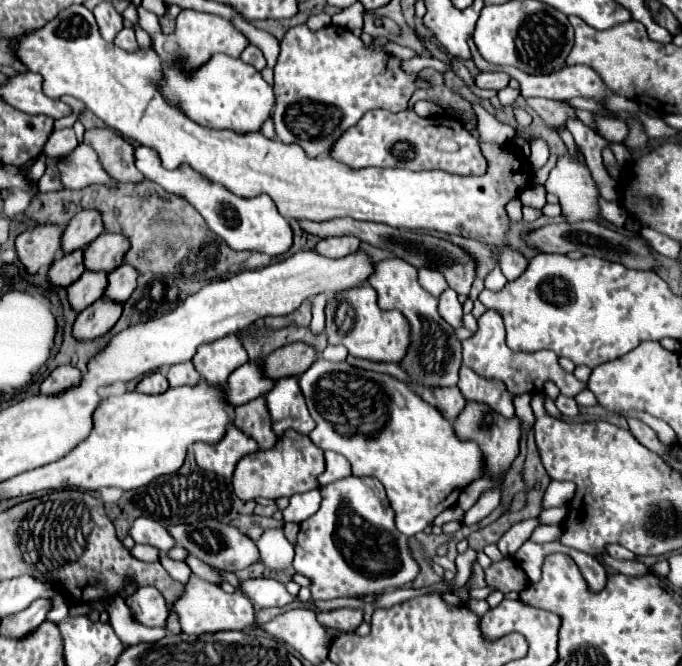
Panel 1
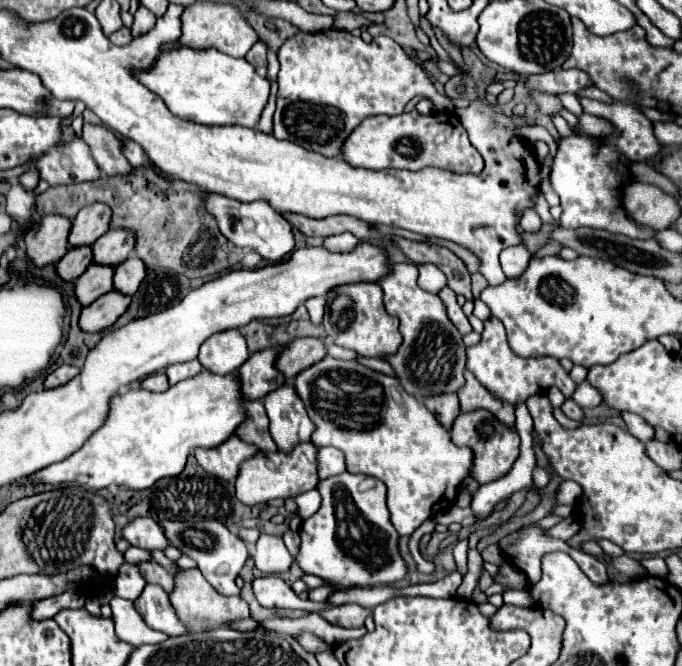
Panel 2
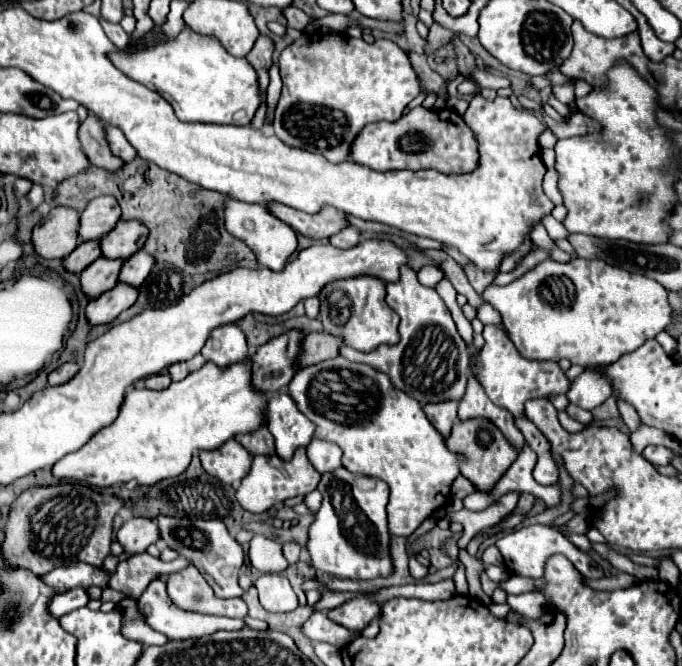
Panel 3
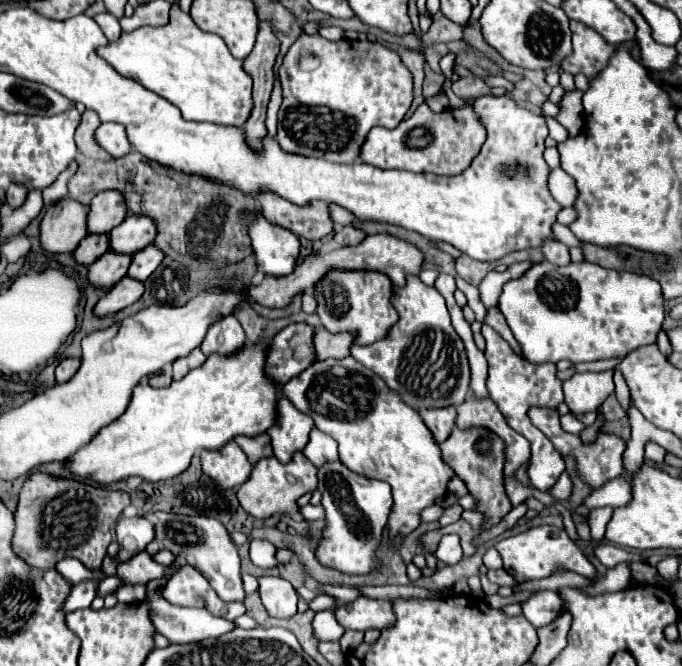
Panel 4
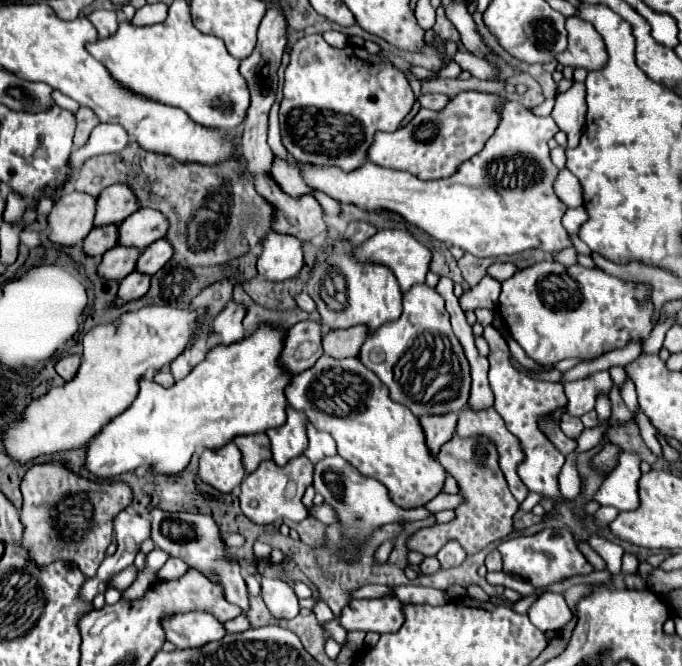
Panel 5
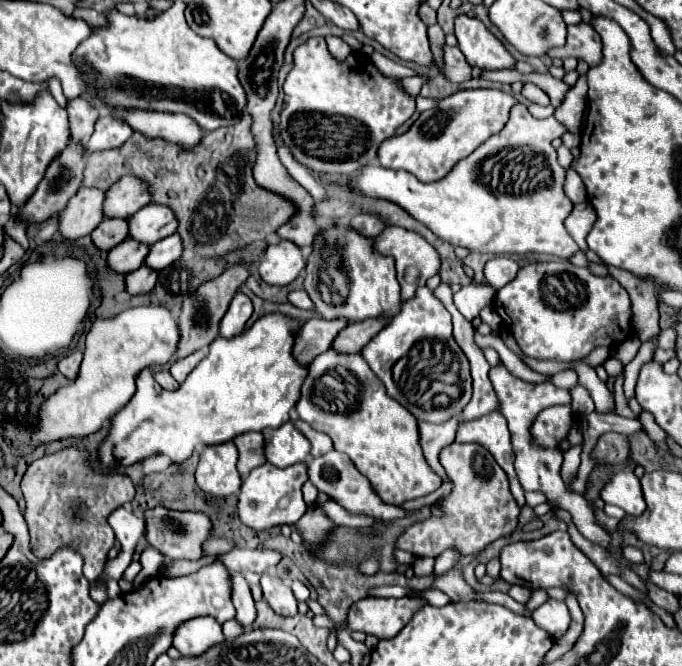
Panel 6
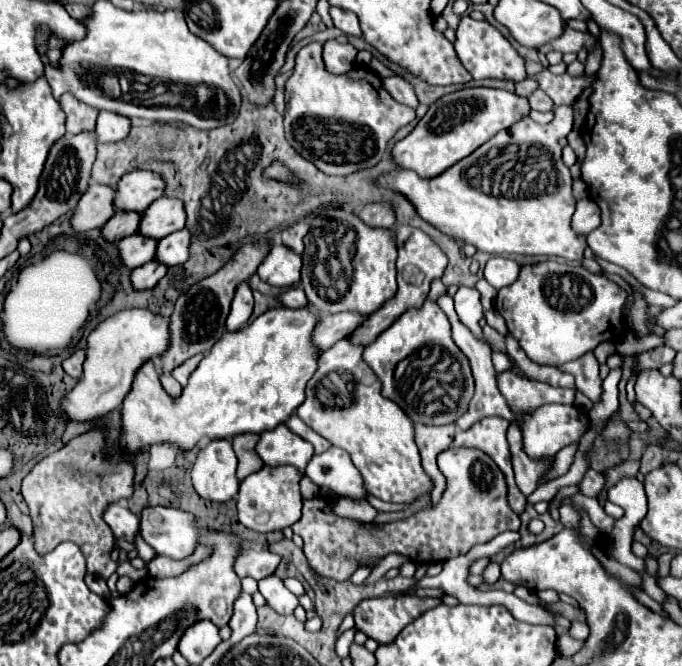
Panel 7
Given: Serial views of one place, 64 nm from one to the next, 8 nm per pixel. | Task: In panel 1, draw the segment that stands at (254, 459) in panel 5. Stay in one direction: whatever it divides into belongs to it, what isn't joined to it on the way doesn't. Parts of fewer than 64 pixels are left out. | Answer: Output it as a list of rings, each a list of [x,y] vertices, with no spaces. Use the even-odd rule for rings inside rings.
[[[258,396],[256,400],[242,404],[240,408],[236,406],[234,422],[238,424],[238,428],[248,432],[248,436],[252,436],[260,444],[260,448],[272,448],[272,444],[276,444],[272,418],[266,408],[266,396]]]

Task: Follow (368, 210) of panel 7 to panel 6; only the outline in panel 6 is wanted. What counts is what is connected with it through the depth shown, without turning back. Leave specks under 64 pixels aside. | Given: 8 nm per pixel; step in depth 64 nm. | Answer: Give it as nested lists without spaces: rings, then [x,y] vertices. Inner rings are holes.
[[[358,214],[350,220],[350,228],[366,238],[376,238],[384,230],[384,222],[374,214]]]

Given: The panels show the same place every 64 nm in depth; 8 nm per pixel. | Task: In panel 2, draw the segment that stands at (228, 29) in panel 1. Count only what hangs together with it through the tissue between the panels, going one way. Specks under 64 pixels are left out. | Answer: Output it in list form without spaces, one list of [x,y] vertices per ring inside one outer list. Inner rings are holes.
[[[196,2],[182,12],[182,34],[178,40],[162,44],[160,52],[168,52],[172,48],[182,48],[180,44],[194,48],[194,50],[208,50],[216,48],[228,56],[244,56],[252,44],[258,40],[258,34],[246,24],[246,20],[240,16],[240,12],[230,4],[218,4],[218,2]],[[140,4],[140,8],[138,8],[136,14],[134,14],[134,24],[131,26],[131,33],[135,35],[133,37],[136,38],[152,30],[154,24],[156,24],[156,16]]]

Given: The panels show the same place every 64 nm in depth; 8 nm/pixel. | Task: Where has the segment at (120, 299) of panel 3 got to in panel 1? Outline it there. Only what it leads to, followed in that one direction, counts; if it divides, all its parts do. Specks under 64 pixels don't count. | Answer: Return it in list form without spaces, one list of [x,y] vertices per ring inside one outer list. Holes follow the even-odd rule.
[[[100,298],[92,306],[88,306],[84,312],[78,314],[72,326],[72,336],[76,340],[102,338],[116,324],[116,320],[120,318],[120,312],[122,312],[122,304]]]

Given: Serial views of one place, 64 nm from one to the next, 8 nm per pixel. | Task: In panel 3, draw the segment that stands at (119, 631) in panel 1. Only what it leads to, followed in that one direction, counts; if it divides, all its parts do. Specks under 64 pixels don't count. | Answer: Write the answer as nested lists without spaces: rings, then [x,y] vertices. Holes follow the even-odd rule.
[[[122,600],[122,602],[118,602],[116,604],[116,610],[118,612],[122,612],[124,616],[122,616],[122,620],[124,620],[124,624],[122,624],[122,632],[124,632],[124,638],[130,638],[130,640],[136,640],[136,642],[140,642],[140,644],[146,644],[146,646],[150,646],[150,644],[156,644],[156,646],[160,646],[160,644],[166,644],[168,642],[168,638],[164,636],[164,634],[160,634],[160,632],[156,632],[156,630],[152,630],[148,624],[142,624],[144,620],[144,616],[140,614],[140,610],[136,608],[136,602],[134,600]]]

